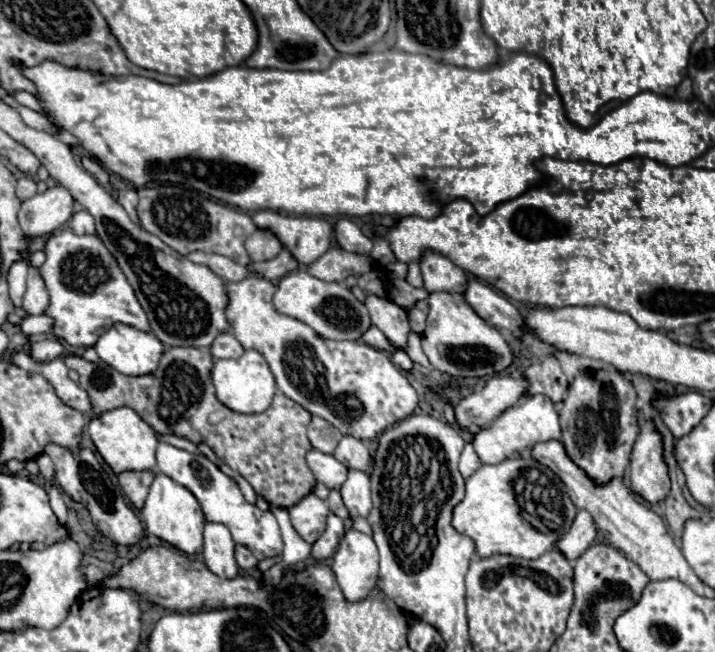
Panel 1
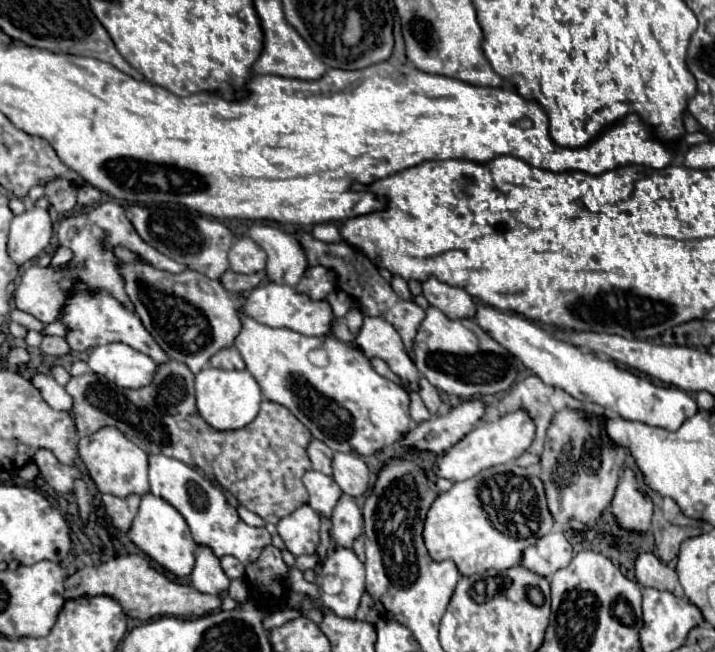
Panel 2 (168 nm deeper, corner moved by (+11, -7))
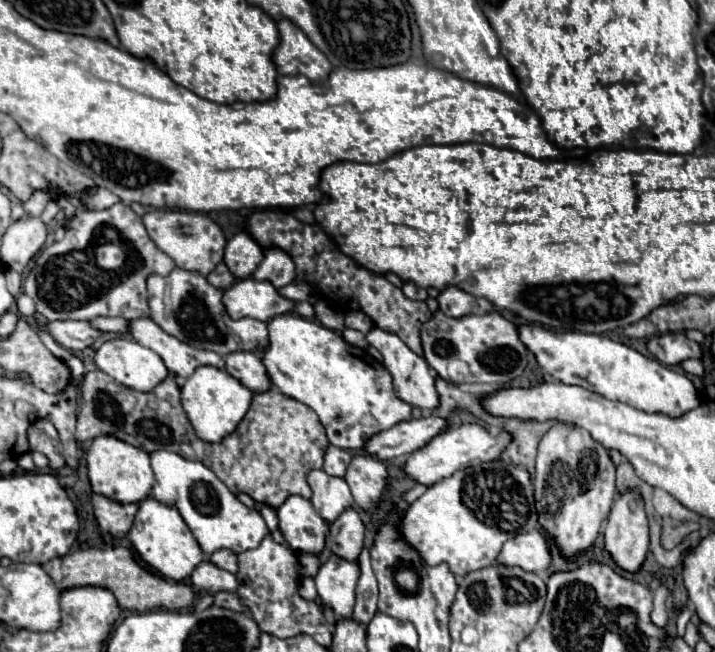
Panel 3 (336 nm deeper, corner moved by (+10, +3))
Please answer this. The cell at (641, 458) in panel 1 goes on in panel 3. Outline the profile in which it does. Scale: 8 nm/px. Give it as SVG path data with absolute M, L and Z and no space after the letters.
M620 494L612 506L612 512L604 526L604 550L610 558L626 572L638 572L648 552L648 518L644 512L644 502L634 494Z

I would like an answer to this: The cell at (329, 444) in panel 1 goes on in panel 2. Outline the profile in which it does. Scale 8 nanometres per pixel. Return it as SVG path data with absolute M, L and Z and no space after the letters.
M311 438L309 446L307 446L307 456L313 464L313 470L329 474L331 462L333 462L333 450L325 442L321 442L317 438Z

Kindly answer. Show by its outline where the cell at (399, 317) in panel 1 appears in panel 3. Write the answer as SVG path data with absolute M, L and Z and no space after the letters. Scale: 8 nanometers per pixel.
M372 328L366 334L366 340L370 346L374 346L380 354L382 354L382 364L384 368L390 372L392 376L392 384L394 384L394 392L400 400L404 400L406 404L420 408L420 410L434 410L440 404L436 386L434 386L434 376L430 372L430 366L426 364L424 358L420 358L418 354L410 352L410 348L406 348L406 344L402 344L402 340L398 340L398 336L390 334L390 332L382 332L380 328Z

